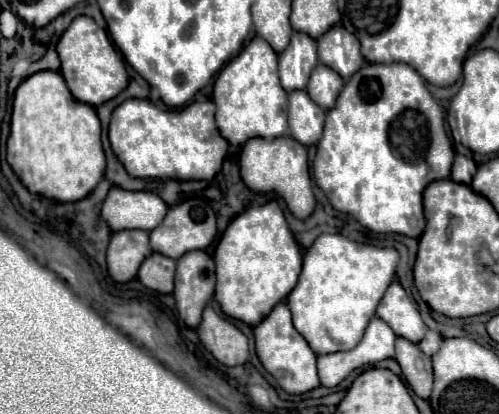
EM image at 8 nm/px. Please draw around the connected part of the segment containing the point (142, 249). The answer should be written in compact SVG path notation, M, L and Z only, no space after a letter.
M122 230L120 234L114 232L112 240L108 244L108 254L106 254L110 276L116 282L128 282L128 280L132 280L138 274L138 268L140 268L140 264L144 262L144 258L148 254L152 254L150 244L148 244L148 232L144 232L144 230Z

